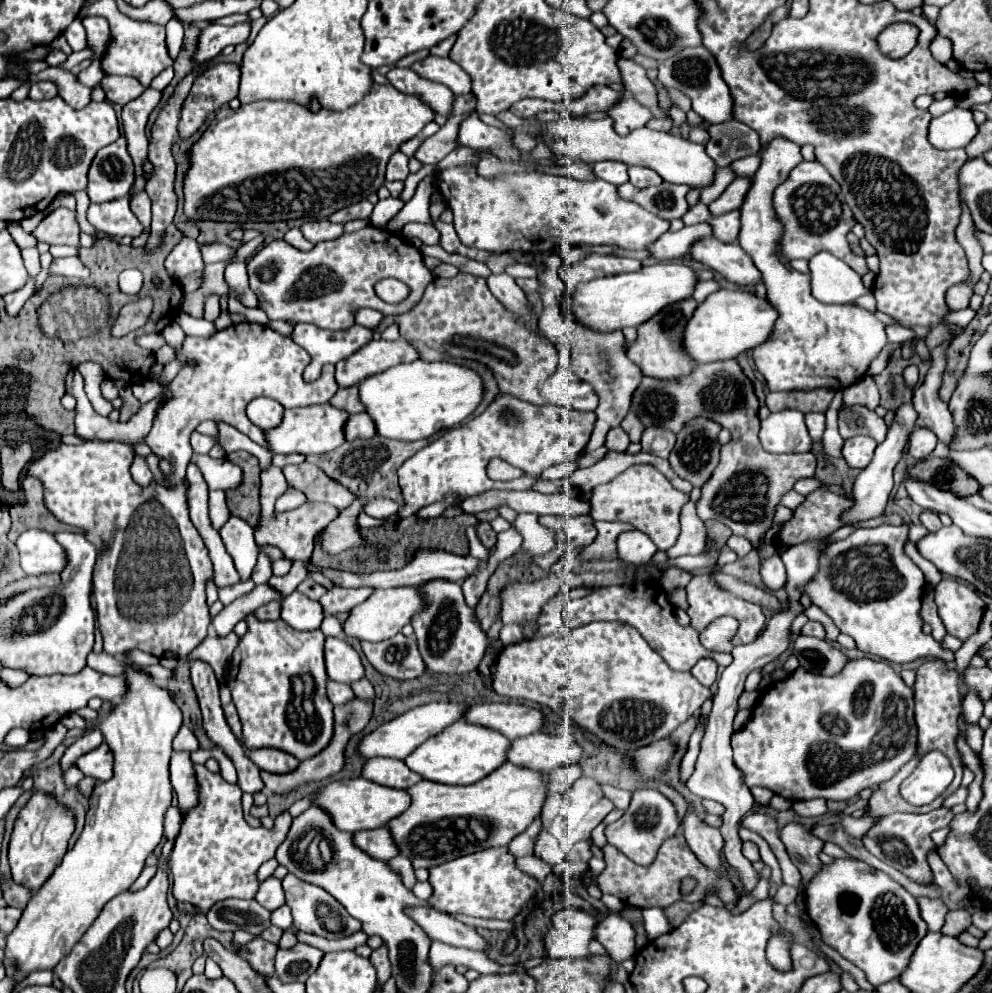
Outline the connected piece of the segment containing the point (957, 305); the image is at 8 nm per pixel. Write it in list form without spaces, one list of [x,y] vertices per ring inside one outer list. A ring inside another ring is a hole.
[[[966,282],[966,284],[952,286],[944,298],[946,298],[946,304],[950,310],[960,310],[960,308],[968,306],[970,296],[972,296],[972,286]]]

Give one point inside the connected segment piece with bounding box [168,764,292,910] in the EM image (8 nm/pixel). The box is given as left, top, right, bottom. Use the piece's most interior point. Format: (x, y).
(216, 856)

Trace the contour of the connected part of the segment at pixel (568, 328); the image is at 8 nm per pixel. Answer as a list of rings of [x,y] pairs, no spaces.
[[[546,268],[538,278],[544,284],[544,288],[540,292],[542,304],[544,304],[544,312],[542,312],[542,316],[544,316],[544,334],[548,338],[552,336],[558,342],[570,346],[574,372],[584,382],[588,382],[594,388],[594,392],[598,394],[598,398],[600,398],[600,404],[594,410],[598,420],[596,420],[592,438],[588,442],[588,450],[596,450],[596,448],[604,446],[606,432],[610,428],[614,428],[614,426],[620,426],[620,422],[628,414],[628,410],[632,406],[632,394],[636,392],[636,388],[638,388],[638,384],[642,380],[642,372],[626,356],[626,350],[624,350],[626,338],[624,338],[622,330],[616,330],[616,332],[596,332],[596,330],[584,328],[584,324],[580,324],[576,318],[572,318],[570,312],[564,312],[562,298],[568,296],[568,288],[558,278],[558,274]]]

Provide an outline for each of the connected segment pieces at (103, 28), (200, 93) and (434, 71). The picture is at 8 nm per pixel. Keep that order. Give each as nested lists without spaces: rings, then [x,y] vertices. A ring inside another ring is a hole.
[[[88,16],[82,22],[84,22],[84,28],[86,28],[88,48],[94,52],[96,60],[102,60],[102,56],[108,48],[108,40],[112,40],[108,20],[104,20],[100,16]]]
[[[220,62],[212,68],[208,68],[202,76],[198,76],[182,106],[182,114],[180,114],[180,122],[178,122],[178,136],[182,140],[194,136],[200,130],[200,126],[204,124],[208,114],[216,112],[222,104],[228,104],[232,98],[238,96],[238,84],[240,84],[240,64],[234,64],[234,62]]]
[[[428,56],[422,62],[416,62],[410,66],[416,74],[420,74],[422,78],[440,82],[444,86],[448,86],[456,96],[460,94],[470,94],[472,92],[472,82],[470,76],[450,58],[440,58],[440,56]]]

